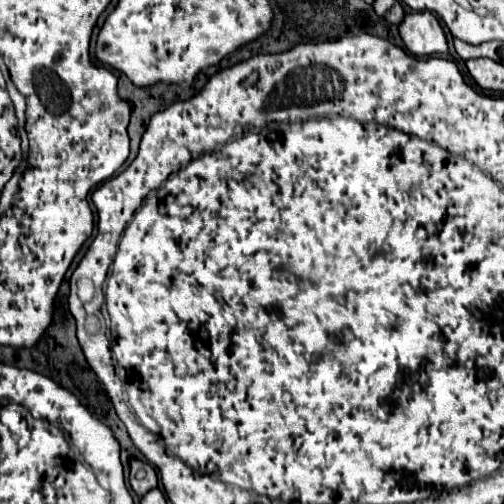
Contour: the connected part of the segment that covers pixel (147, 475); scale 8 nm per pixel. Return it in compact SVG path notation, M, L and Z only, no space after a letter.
M134 460L130 464L130 486L138 496L144 496L148 490L156 488L156 484L158 484L158 476L152 464L142 460Z

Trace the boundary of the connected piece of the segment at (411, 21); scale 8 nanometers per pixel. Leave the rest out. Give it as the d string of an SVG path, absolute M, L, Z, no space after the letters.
M410 12L400 24L400 36L412 56L434 56L448 50L444 30L432 12Z

